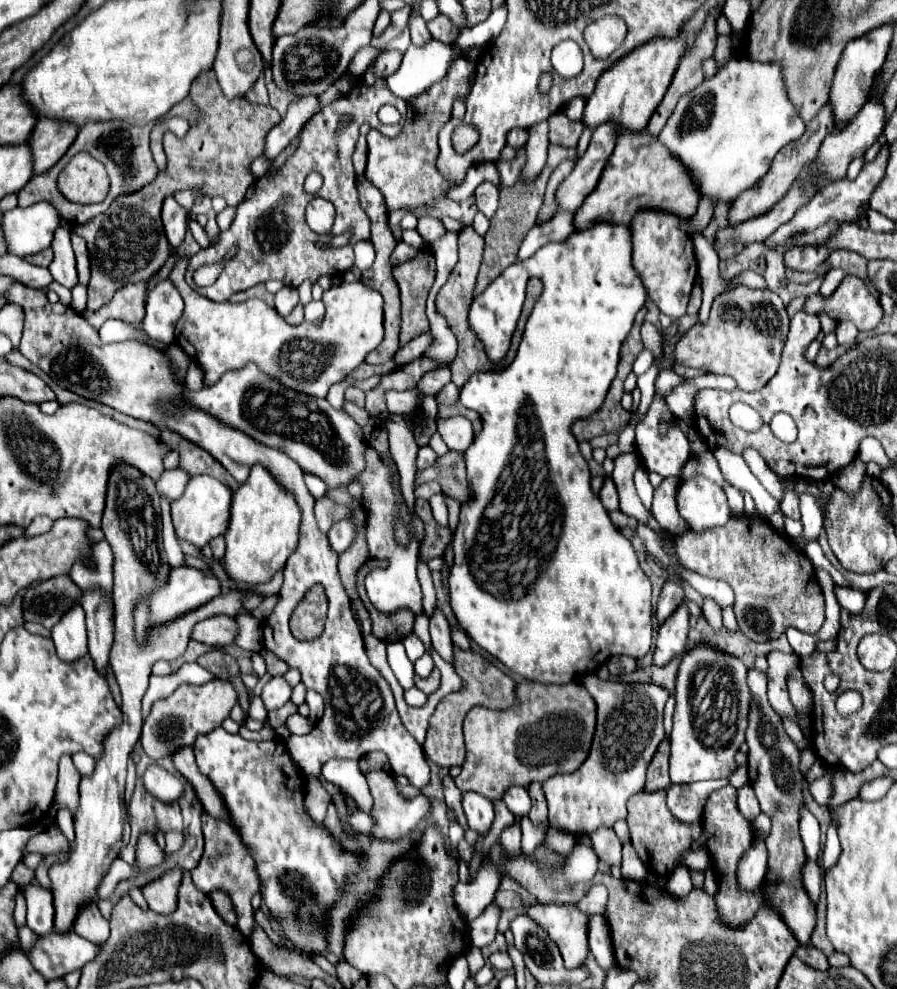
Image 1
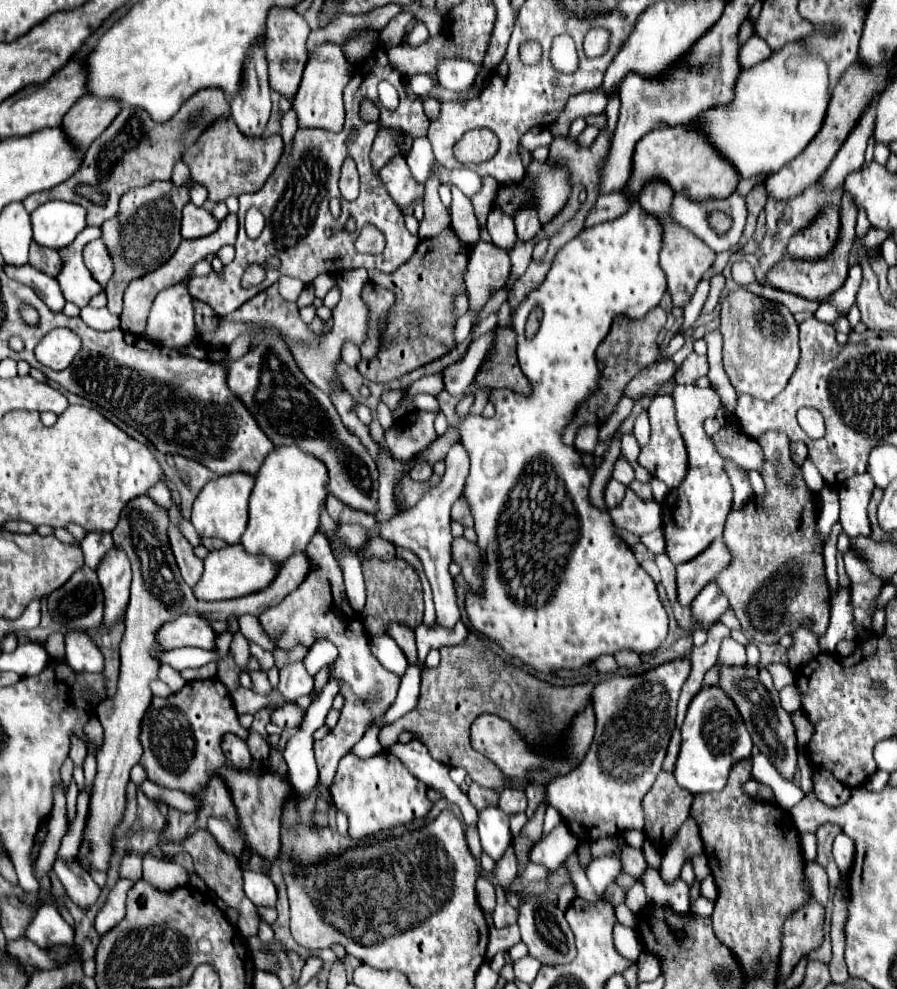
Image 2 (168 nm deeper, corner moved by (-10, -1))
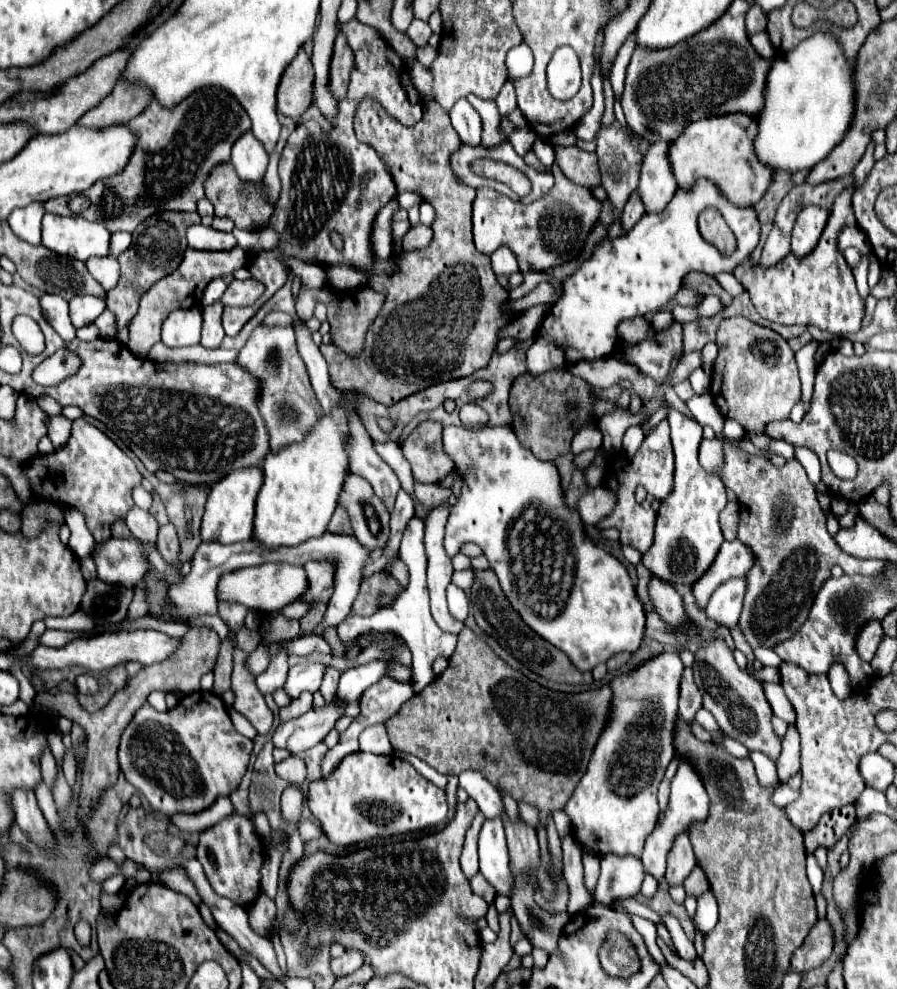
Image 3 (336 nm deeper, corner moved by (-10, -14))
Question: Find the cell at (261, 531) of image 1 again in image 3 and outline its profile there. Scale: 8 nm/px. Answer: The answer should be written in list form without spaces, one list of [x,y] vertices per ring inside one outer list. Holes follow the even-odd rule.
[[[337,408],[331,416],[323,416],[315,430],[301,444],[291,444],[279,452],[269,452],[263,464],[263,486],[255,506],[253,540],[267,550],[283,546],[299,546],[309,538],[325,534],[343,478],[349,470],[343,436],[347,434],[347,412]]]

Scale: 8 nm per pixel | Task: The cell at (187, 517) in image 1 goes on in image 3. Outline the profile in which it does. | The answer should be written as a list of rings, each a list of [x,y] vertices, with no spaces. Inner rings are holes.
[[[251,468],[251,470],[235,470],[233,474],[223,478],[223,482],[211,486],[201,522],[201,540],[219,544],[235,544],[249,540],[253,534],[255,498],[261,484],[263,484],[263,472],[259,468]]]

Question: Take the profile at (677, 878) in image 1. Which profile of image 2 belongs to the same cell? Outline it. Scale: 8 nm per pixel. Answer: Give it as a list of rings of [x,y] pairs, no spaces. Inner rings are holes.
[[[649,867],[641,883],[647,891],[647,901],[651,905],[673,909],[679,915],[685,915],[689,911],[689,885],[685,881],[675,879],[673,883],[667,883],[659,871]]]

